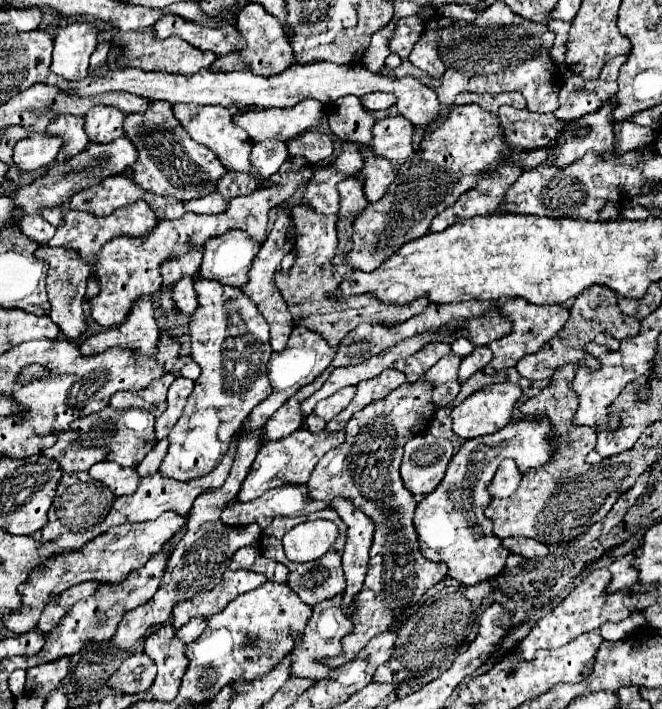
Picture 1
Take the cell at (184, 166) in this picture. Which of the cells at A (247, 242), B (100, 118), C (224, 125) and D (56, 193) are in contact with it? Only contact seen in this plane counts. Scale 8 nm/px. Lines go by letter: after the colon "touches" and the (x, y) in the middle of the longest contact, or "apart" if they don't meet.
A: apart
B: touches (122, 125)
C: touches (195, 140)
D: touches (134, 148)

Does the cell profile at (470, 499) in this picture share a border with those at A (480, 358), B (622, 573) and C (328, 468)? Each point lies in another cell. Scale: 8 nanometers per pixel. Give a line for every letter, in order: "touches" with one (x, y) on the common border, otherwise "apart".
A: apart
B: apart
C: touches (418, 542)

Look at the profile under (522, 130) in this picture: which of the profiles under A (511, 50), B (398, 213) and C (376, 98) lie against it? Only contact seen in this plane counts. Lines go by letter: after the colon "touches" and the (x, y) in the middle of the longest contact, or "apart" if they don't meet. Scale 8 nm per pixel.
A: touches (539, 112)
B: touches (512, 145)
C: apart

